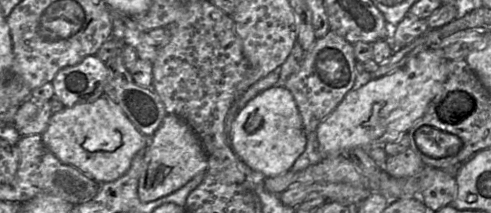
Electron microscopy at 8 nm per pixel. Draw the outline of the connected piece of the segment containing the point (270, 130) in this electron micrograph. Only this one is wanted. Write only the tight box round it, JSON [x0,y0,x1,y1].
[229,85,306,178]

